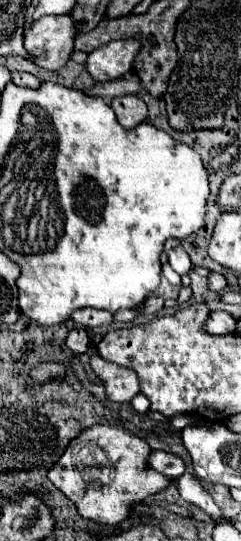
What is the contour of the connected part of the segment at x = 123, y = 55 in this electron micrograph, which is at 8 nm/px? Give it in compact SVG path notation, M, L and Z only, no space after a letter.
M122 39L122 41L110 41L104 47L96 47L88 55L86 69L94 81L112 81L122 77L130 71L132 61L136 53L140 51L138 39Z

